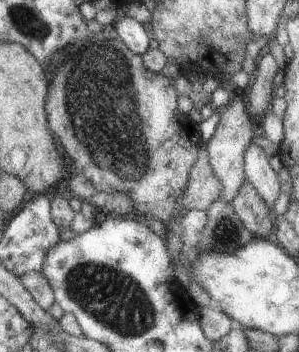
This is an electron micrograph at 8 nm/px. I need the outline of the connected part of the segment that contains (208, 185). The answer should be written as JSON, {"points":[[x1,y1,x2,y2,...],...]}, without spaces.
{"points":[[205,141,200,145,199,159,191,169,187,186,175,208,183,210,205,210,220,197,221,185,210,167,209,155]]}

